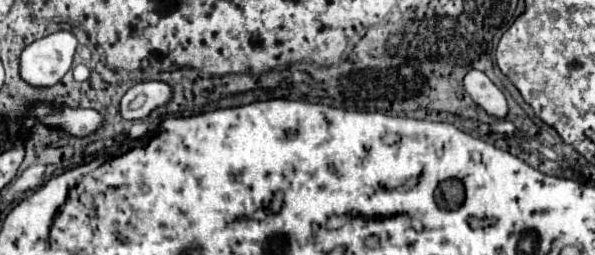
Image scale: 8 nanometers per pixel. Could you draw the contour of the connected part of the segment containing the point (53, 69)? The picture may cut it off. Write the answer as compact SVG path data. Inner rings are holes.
M68 30L52 32L32 44L20 54L20 76L28 84L40 88L58 84L72 66L78 38Z

